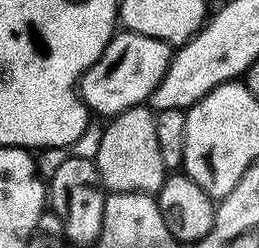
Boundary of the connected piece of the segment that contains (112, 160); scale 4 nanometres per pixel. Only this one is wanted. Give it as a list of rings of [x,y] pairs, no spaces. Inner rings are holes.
[[[140,105],[125,109],[114,116],[99,139],[99,148],[93,158],[104,188],[111,193],[145,193],[158,196],[161,185],[167,180],[169,168],[161,157],[157,142],[156,112],[150,106]]]

